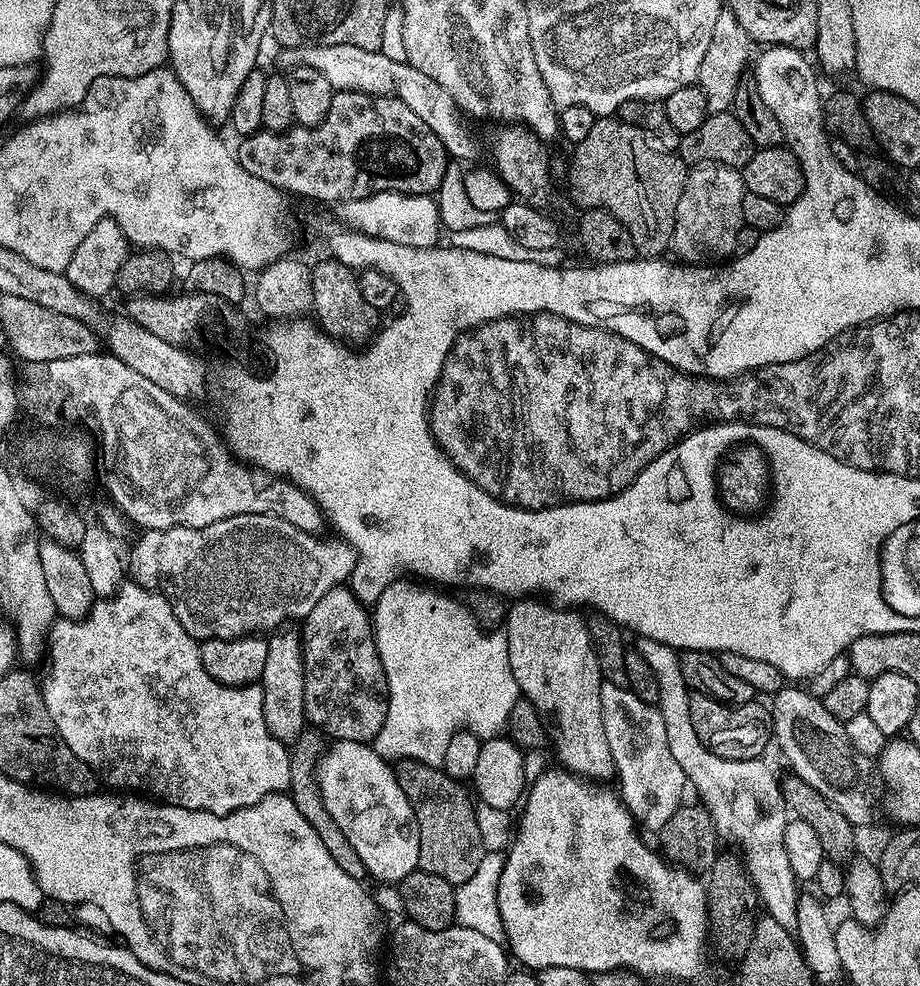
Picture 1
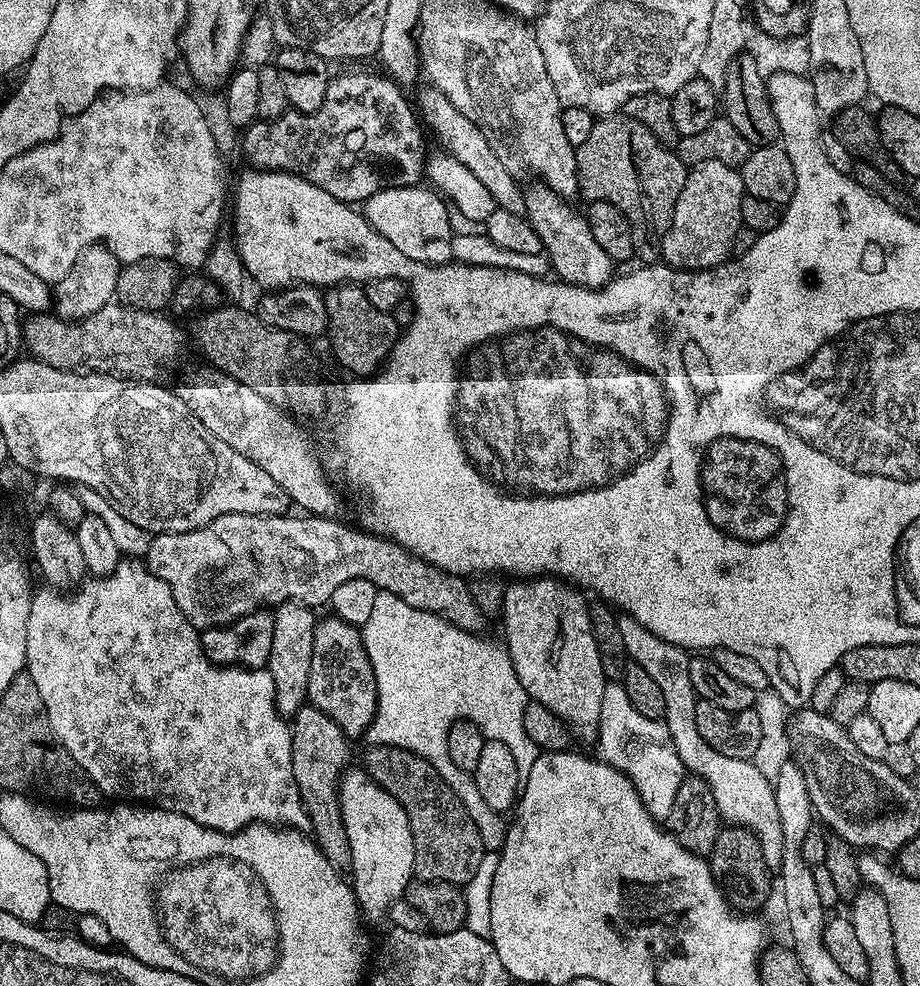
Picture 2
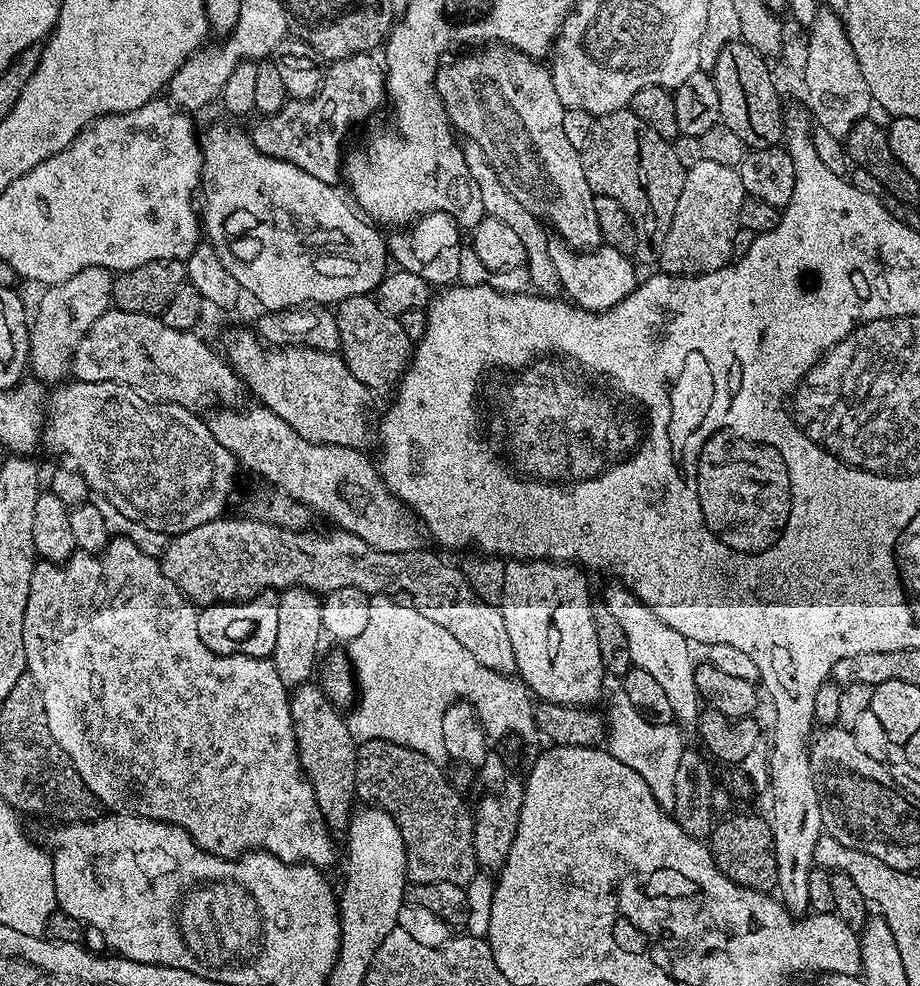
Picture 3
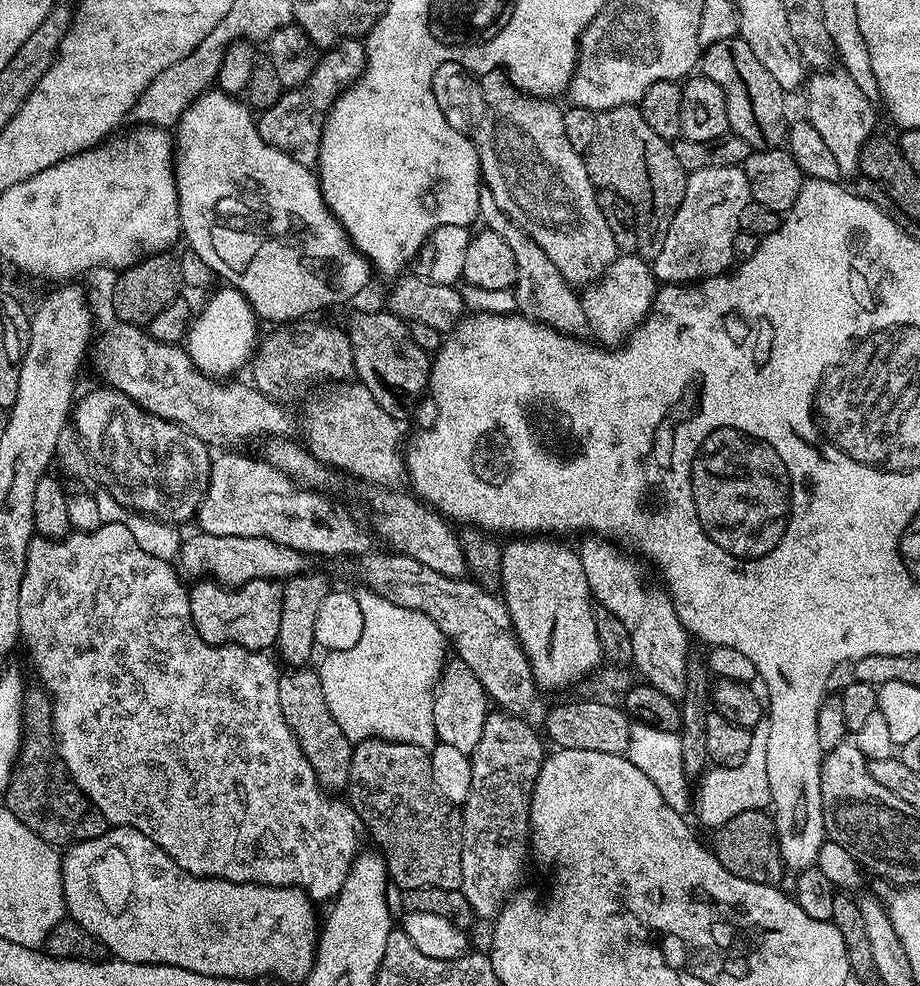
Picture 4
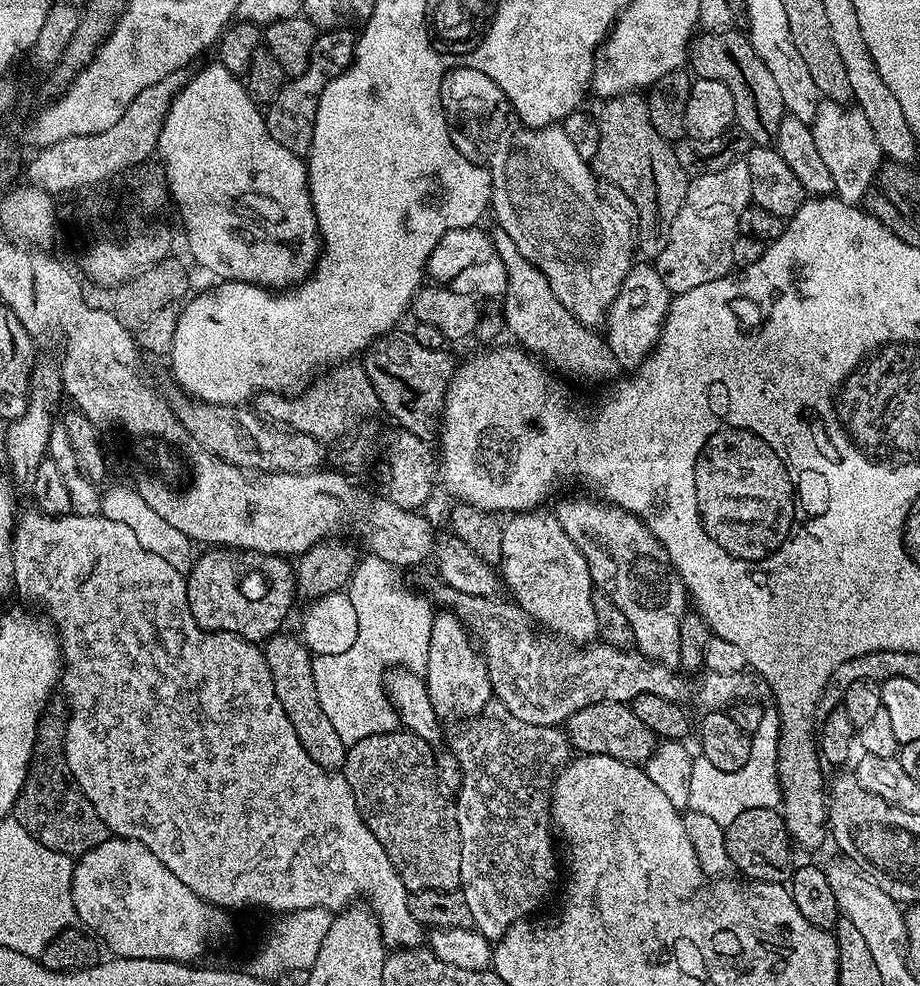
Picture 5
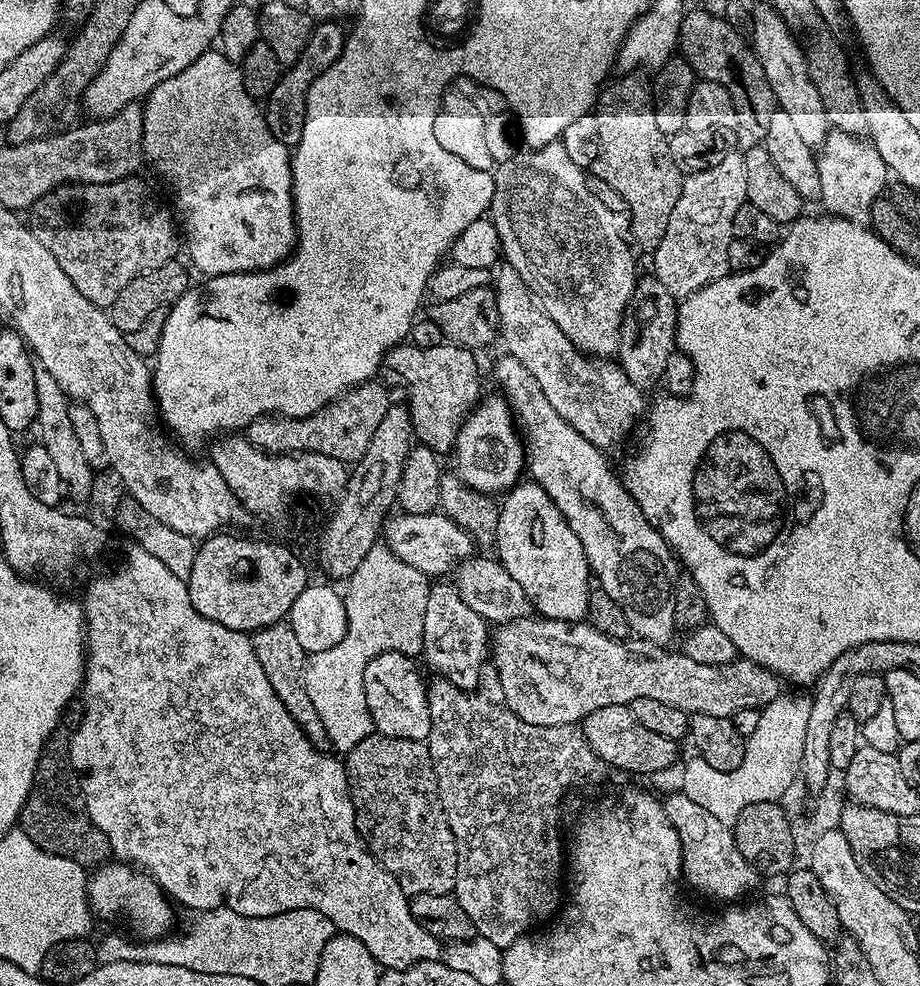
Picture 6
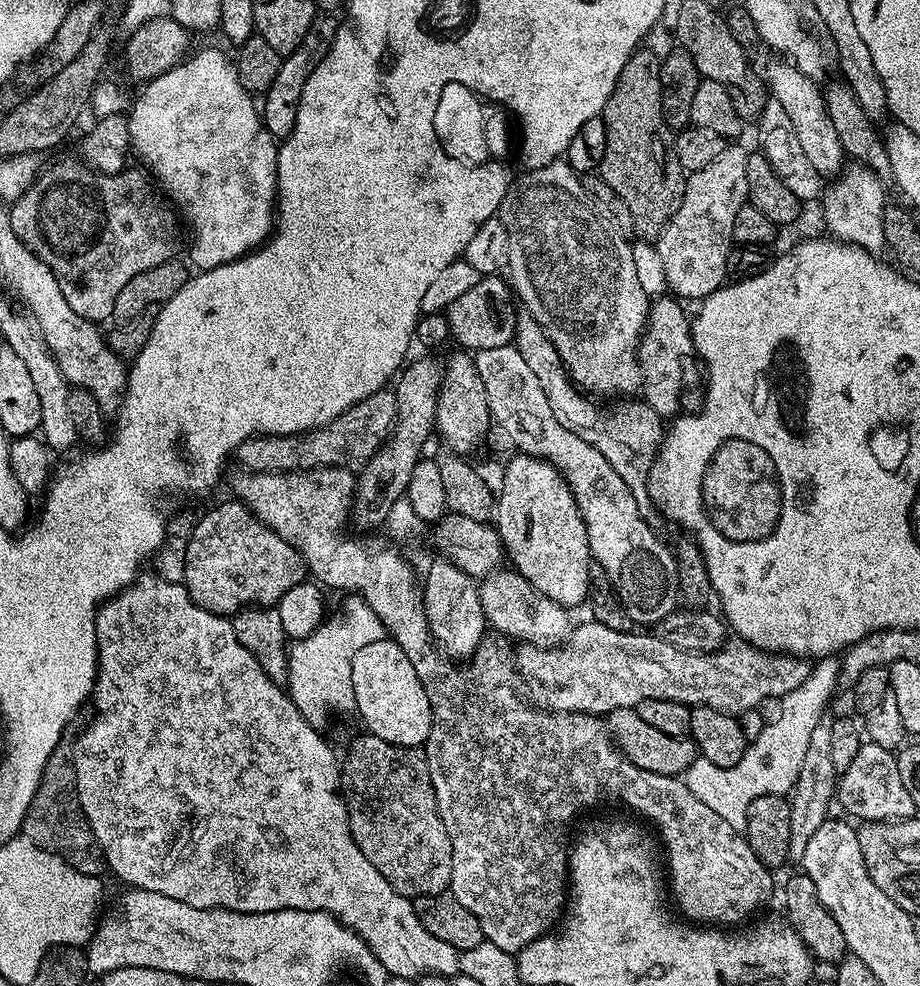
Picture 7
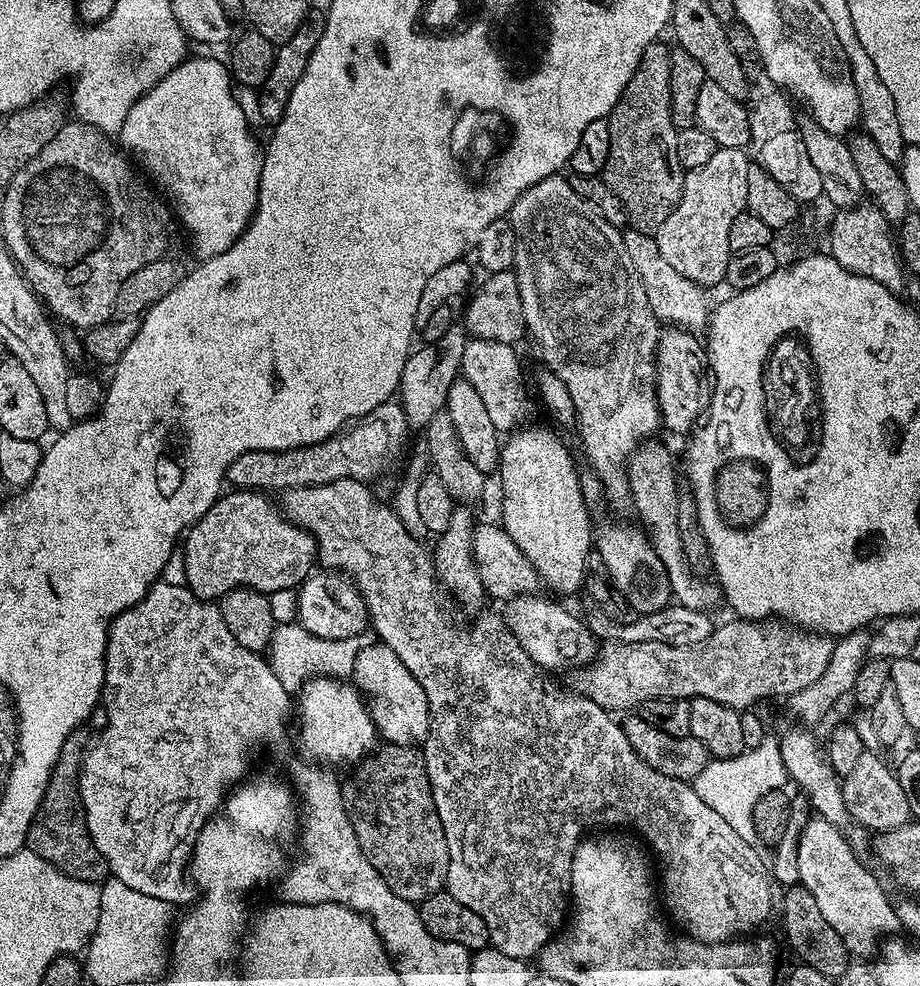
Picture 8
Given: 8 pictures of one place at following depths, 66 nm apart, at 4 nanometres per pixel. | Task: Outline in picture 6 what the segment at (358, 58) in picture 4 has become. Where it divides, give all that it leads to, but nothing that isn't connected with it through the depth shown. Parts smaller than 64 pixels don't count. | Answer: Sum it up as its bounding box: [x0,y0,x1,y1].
[262,20,346,150]

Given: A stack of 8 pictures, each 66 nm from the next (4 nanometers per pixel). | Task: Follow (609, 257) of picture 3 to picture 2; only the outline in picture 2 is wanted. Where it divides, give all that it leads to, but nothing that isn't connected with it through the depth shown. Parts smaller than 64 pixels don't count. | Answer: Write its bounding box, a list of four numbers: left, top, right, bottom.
[524,186,614,289]

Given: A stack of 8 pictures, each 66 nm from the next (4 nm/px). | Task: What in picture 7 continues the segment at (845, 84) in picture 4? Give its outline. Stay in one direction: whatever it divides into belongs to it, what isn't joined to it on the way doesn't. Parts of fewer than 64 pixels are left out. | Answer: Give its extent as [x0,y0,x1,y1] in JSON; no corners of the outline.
[822,163,886,254]

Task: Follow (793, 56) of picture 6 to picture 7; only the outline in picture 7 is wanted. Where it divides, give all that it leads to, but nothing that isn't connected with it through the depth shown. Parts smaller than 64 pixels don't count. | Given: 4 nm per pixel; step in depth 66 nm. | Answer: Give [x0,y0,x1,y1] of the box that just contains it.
[766,58,846,178]

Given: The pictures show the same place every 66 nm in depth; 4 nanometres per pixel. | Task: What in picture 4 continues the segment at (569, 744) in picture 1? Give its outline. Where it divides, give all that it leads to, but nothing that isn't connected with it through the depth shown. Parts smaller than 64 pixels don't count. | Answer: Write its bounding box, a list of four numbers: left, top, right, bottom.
[500,538,602,688]

